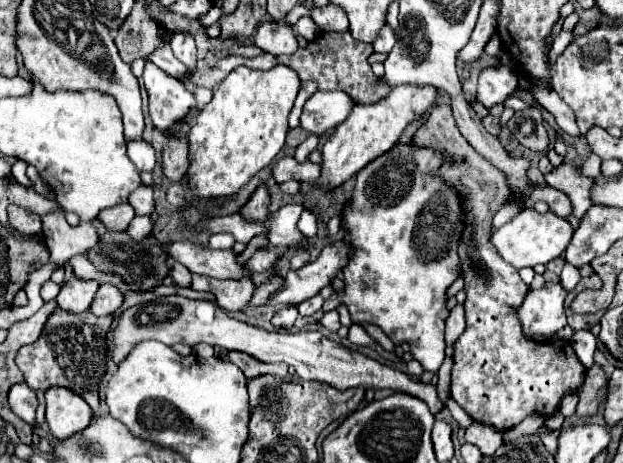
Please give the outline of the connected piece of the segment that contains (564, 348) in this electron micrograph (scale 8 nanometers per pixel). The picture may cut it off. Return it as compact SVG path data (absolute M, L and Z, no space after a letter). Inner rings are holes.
M434 104L426 124L422 128L418 128L418 132L414 134L412 140L418 146L434 146L434 148L444 150L452 156L454 162L442 166L442 180L460 194L462 206L464 206L464 216L466 216L466 220L464 220L466 230L460 240L460 260L462 260L462 276L466 282L464 284L464 290L466 290L464 308L466 308L468 326L466 326L464 334L454 344L450 398L460 408L464 408L472 416L472 420L486 424L486 426L492 426L498 432L506 432L506 430L518 426L532 412L538 412L542 416L552 416L558 410L562 396L566 392L582 386L586 370L580 364L580 360L576 358L568 340L556 338L550 342L534 342L534 340L524 338L522 328L518 328L518 318L514 318L514 308L518 308L518 304L522 304L522 298L526 296L528 286L520 280L518 270L514 270L512 266L502 262L502 258L498 258L498 252L494 250L494 246L490 242L492 216L496 214L498 206L502 206L502 202L506 200L506 180L498 174L498 170L494 170L494 166L490 166L488 162L482 162L482 158L478 158L478 152L464 140L464 136L458 132L458 126L452 116L452 108L448 104Z

